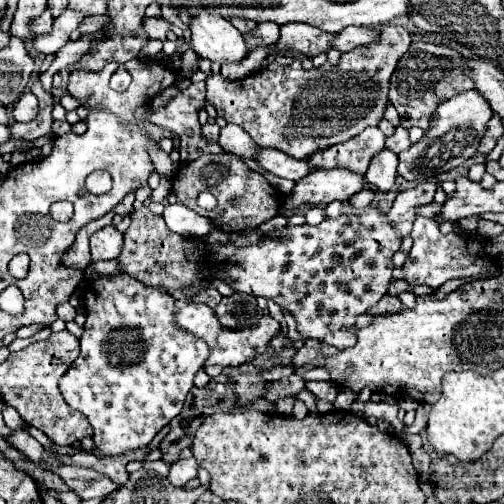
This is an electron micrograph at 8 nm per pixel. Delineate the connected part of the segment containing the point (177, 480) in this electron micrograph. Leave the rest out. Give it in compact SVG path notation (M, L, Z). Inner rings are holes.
M189 456L189 458L185 458L185 460L177 460L171 468L169 468L169 482L173 484L173 486L185 486L185 482L187 480L191 480L191 478L195 478L197 476L197 468L199 468L199 464L197 464L197 460L193 458L193 456Z

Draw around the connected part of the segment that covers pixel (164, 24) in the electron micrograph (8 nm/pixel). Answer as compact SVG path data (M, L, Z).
M145 18L143 22L149 38L157 38L157 40L167 40L167 32L169 32L169 22L163 18Z

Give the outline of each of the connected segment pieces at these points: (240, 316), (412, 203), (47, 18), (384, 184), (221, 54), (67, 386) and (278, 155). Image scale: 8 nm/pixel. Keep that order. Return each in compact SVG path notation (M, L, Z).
M233 292L231 296L223 298L217 308L215 308L217 318L225 328L241 330L241 328L251 328L257 324L263 316L263 310L257 306L257 300L253 296L245 296L241 292Z
M421 182L415 188L407 188L397 194L387 216L391 218L393 228L397 228L397 232L401 236L407 236L411 232L413 220L417 218L417 214L415 214L417 208L433 202L435 190L437 190L437 186L433 182Z
M45 10L41 16L37 16L37 18L29 24L29 28L33 30L33 34L45 34L45 32L49 32L51 24L53 24L53 16L51 16L49 10Z
M383 148L373 156L365 180L377 186L381 192L389 192L391 186L395 184L395 176L397 176L397 154L391 152L389 148Z
M201 10L189 22L191 40L189 46L199 58L207 58L211 62L239 62L247 56L245 40L241 32L221 18L217 12Z
M129 274L101 276L95 280L85 294L85 310L87 322L81 338L81 354L59 380L59 392L73 410L89 418L95 430L93 454L97 458L119 456L147 446L155 434L181 412L185 396L193 388L193 378L209 356L209 348L205 340L175 324L177 302L165 288L145 286Z
M259 146L259 154L255 156L255 162L259 162L259 166L265 168L267 172L273 172L275 176L281 176L281 178L287 178L293 182L301 180L303 176L307 176L311 172L307 160L291 158L277 148Z

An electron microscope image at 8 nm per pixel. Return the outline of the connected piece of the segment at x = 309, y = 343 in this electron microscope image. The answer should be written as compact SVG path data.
M305 340L305 346L297 352L297 356L293 358L293 364L301 368L301 366L305 366L307 362L311 362L311 360L319 358L319 356L321 356L319 346L321 346L321 342L319 342L319 340Z

